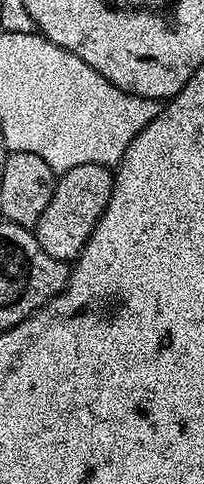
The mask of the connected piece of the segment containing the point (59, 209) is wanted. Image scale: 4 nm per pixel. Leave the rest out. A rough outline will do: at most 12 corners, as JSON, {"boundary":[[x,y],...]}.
{"boundary":[[72,166],[32,229],[54,260],[77,260],[108,206],[114,172]]}

